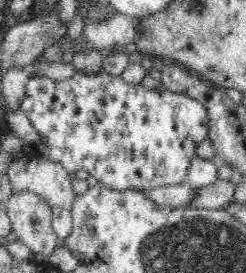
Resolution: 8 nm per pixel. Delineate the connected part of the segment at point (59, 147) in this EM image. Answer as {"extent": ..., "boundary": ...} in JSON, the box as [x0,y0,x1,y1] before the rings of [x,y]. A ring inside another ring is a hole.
{"extent":[19,70,210,189],"boundary":[[[75,70],[72,77],[63,80],[55,80],[46,76],[29,77],[26,82],[25,96],[22,98],[19,110],[26,114],[30,119],[34,129],[38,131],[44,141],[46,141],[46,151],[43,157],[50,161],[57,161],[68,173],[76,173],[79,169],[86,169],[89,175],[95,177],[98,182],[108,184],[112,188],[144,188],[152,189],[154,187],[162,187],[162,185],[180,185],[186,179],[188,167],[192,163],[192,159],[197,157],[196,145],[202,143],[209,135],[210,116],[208,111],[197,102],[196,99],[186,94],[172,94],[164,89],[154,90],[146,89],[144,85],[126,83],[120,76],[108,74],[108,72],[100,71],[98,73],[83,73]]]}

